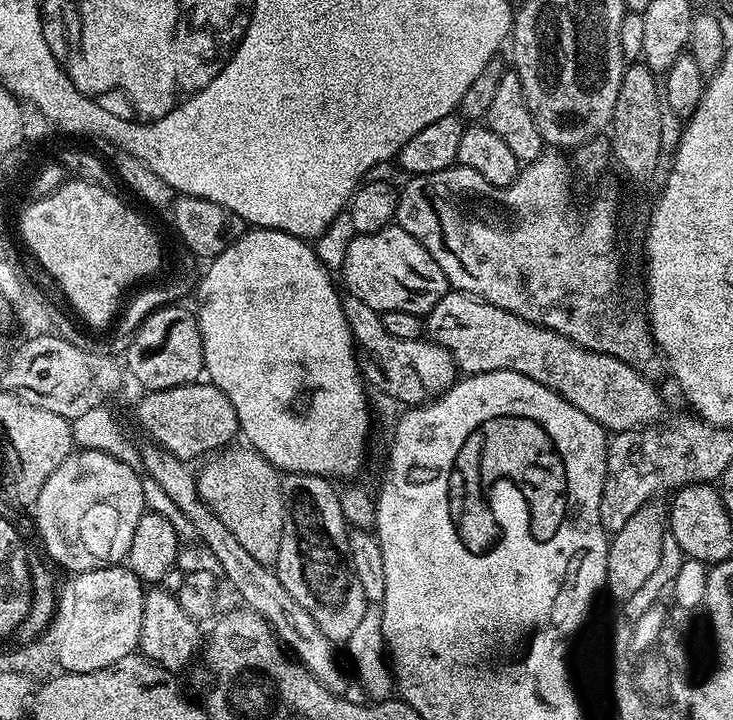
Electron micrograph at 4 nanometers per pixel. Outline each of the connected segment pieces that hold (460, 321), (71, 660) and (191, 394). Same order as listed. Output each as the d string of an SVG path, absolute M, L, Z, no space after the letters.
M450 290L432 307L426 316L426 332L452 355L461 373L493 372L501 368L526 374L526 378L542 382L542 386L554 390L582 410L582 414L594 418L609 433L644 429L665 419L664 400L645 373L605 352L591 352L554 330L526 322L518 314L510 314L510 310L477 300L465 292Z
M113 566L110 568L95 568L89 572L77 572L71 577L65 588L61 587L58 592L58 603L56 611L60 614L60 624L55 624L55 633L60 634L60 640L55 640L55 644L60 644L60 655L57 656L58 665L65 672L89 672L90 670L102 670L102 666L110 666L113 662L118 662L118 658L126 658L133 655L139 649L140 635L142 634L142 606L144 605L145 585L127 566Z
M211 382L183 384L157 392L145 391L143 395L136 404L136 420L141 430L153 445L164 448L182 461L192 462L195 456L207 457L231 445L240 432L238 414L230 398Z

